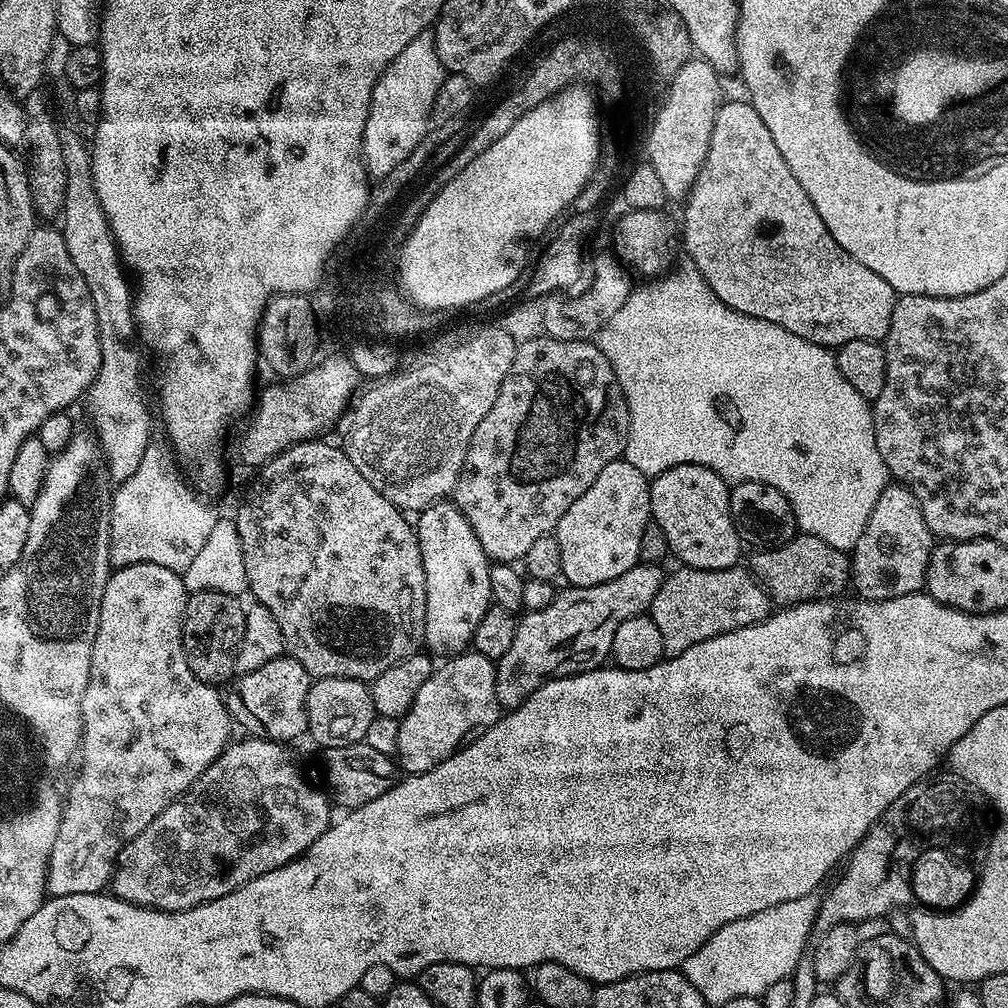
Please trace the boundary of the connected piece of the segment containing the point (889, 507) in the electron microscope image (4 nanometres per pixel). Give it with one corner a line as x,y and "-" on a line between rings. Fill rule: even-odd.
889,483
888,487
882,490
866,522
866,530
862,530
862,538
858,538
858,542
852,547
850,553
852,565
850,584
853,589
856,587
855,595
866,600
893,600
921,591
928,578
928,559
933,547
934,537
926,526
926,518
922,518
918,498
903,484

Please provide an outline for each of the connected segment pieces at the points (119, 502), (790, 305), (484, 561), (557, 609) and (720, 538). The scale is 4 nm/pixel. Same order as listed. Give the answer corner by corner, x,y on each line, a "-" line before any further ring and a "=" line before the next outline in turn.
151,439
138,469
113,491
109,509
112,562
115,567
128,564
162,565
183,575
217,525
220,513
194,494
195,489
177,470
167,443
160,440
=
747,99
732,100
729,104
728,101
721,103
718,114
714,118
714,130
710,134
706,162
702,162
698,178
689,190
682,207
684,207
684,248
688,251
687,259
700,271
710,290
714,290
714,294
718,294
718,298
726,302
726,306
747,316
774,322
790,330
790,334
798,334
798,338
806,338
810,342
833,350
855,340
883,341
884,335
890,330
890,318
894,314
898,293
890,286
890,282
886,282
886,278
878,278
874,270
862,266
862,262
846,254
846,250
842,250
842,246
834,242
830,230
826,230
826,222
822,222
822,214
814,210
814,202
810,202
810,194
802,190
802,182
798,182
790,166
786,166
786,158
782,158
778,146
774,146
774,138
770,138
770,130
766,130
766,122
758,118
758,110
754,110
754,106
748,103
=
441,502
425,508
415,517
414,527
426,578
424,644
432,647
433,653
459,654
471,645
482,614
493,603
494,572
488,569
489,558
455,503
=
637,562
626,574
618,574
610,582
585,588
565,587
542,610
525,611
516,622
514,646
502,654
496,666
496,697
501,709
517,708
527,696
535,694
547,680
573,676
599,668
612,655
614,630
626,618
647,613
654,594
662,586
663,571
655,563
=
683,464
666,470
651,481
650,506
652,507
652,520
661,528
662,534
668,543
669,553
680,559
681,565
702,570
722,570
734,568
741,563
740,548
742,541
730,514
730,498
728,497
730,485
728,481
714,474
706,466
697,464

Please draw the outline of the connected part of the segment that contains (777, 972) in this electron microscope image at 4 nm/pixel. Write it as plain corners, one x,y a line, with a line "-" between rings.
813,894
794,898
790,902
778,902
778,906
770,906
770,910
762,910
758,914
750,914
746,918
738,918
738,922
722,926
722,930
715,932
702,947
690,954
690,958
686,958
682,965
685,978
710,1006
722,1006
734,998
763,997
764,992
774,986
774,982
789,979
798,966
805,948
809,947
813,939
812,927
820,912
820,901
821,897

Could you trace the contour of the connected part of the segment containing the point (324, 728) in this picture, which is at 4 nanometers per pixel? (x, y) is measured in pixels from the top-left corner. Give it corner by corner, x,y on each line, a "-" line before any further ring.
321,676
313,679
308,685
308,731
316,744
321,744
324,750
338,746
359,744
366,738
366,730
370,730
370,722
374,722
376,707
372,701
369,685
363,680
338,678
337,676

